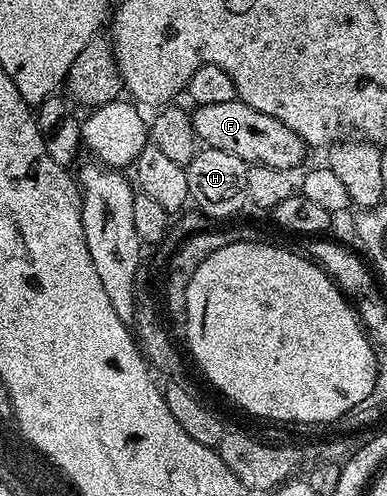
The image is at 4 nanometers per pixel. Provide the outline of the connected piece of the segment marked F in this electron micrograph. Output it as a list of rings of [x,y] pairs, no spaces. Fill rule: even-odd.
[[[243,100],[219,102],[216,106],[198,106],[193,109],[192,115],[196,134],[205,147],[228,150],[232,154],[236,154],[236,158],[245,160],[247,165],[263,164],[273,168],[294,170],[294,167],[305,158],[306,152],[308,153],[308,145],[288,126],[284,126],[284,122],[280,122],[268,114],[260,114],[260,110],[252,110],[252,106],[248,106]]]

